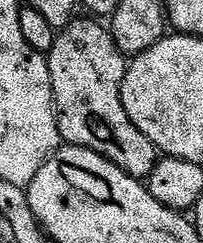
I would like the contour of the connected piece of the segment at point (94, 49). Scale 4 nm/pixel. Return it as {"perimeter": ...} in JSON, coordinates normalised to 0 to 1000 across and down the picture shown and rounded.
{"perimeter":[[[369,74],[330,111],[286,132],[276,173],[236,218],[246,251],[246,317],[266,374],[266,465],[286,531],[310,580],[374,609],[429,609],[591,683],[611,716],[660,724],[675,741],[714,745],[778,675],[788,630],[670,519],[650,519],[650,486],[631,486],[631,453],[611,453],[601,416],[601,342],[631,276],[626,235],[571,189],[537,111],[463,74]]]}

